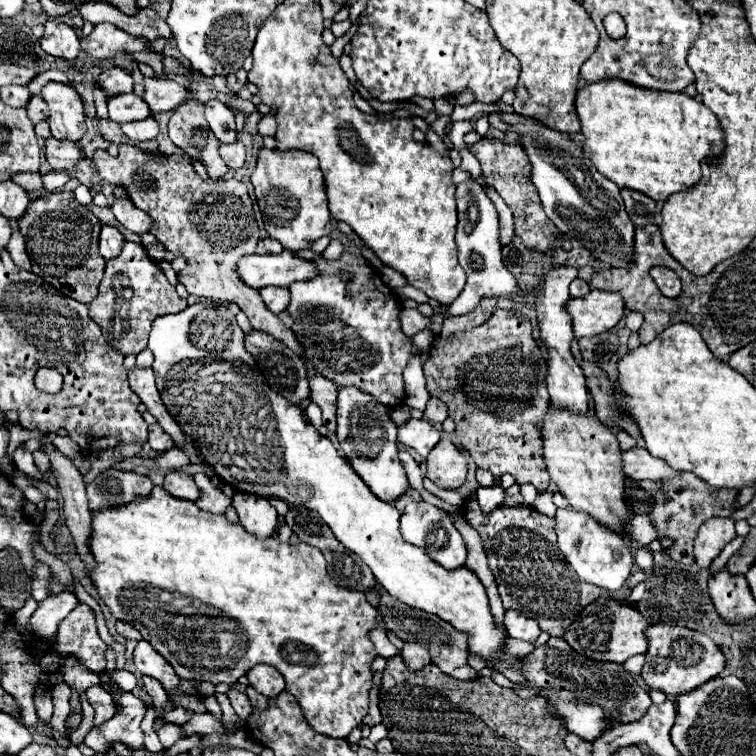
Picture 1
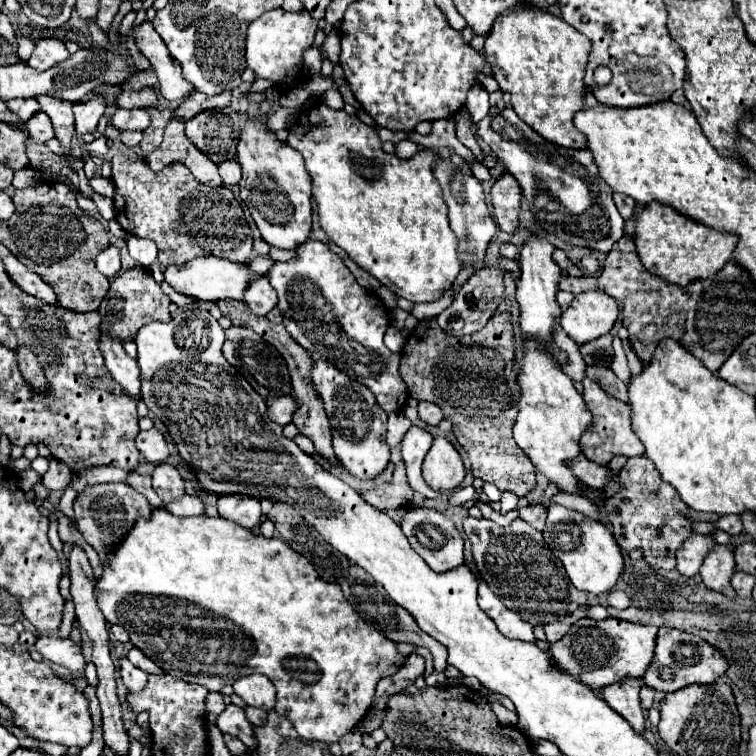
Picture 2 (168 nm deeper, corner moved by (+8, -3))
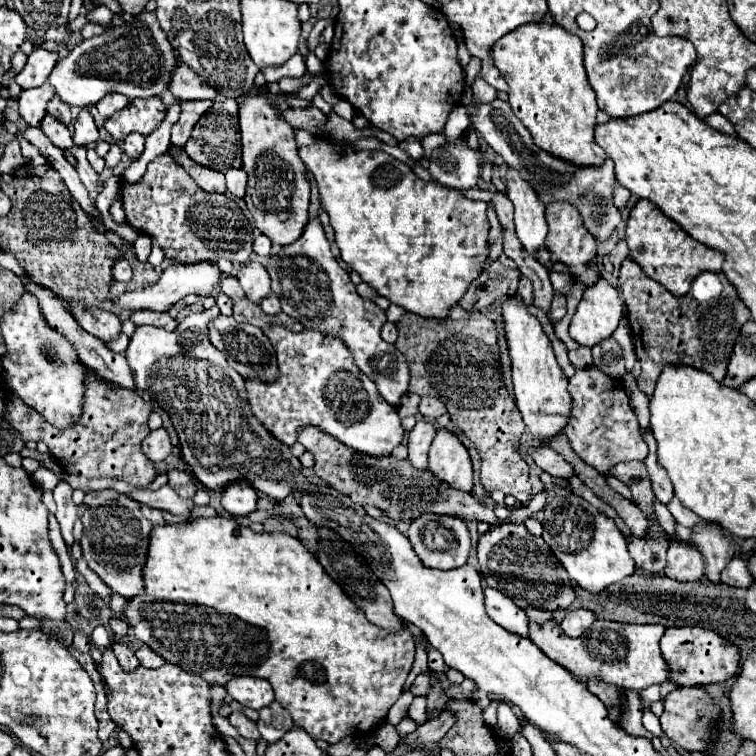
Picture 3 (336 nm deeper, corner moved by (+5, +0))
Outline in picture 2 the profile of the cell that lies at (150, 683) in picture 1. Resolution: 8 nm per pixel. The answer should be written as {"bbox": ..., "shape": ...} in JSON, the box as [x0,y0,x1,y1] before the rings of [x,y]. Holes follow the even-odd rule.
{"bbox":[120,658,148,692],"shape":[[[126,658],[120,660],[120,676],[122,676],[122,682],[128,688],[128,692],[140,692],[140,690],[144,690],[146,678],[148,678],[148,674],[144,674],[140,668],[136,668]]]}

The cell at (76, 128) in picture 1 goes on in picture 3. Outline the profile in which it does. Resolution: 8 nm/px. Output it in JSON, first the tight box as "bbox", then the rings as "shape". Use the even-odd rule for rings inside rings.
{"bbox":[47,95,73,125],"shape":[[[57,95],[51,97],[51,101],[47,103],[47,113],[53,115],[55,119],[59,119],[61,123],[69,125],[73,121],[73,115],[71,115],[71,107],[67,103],[63,103]]]}

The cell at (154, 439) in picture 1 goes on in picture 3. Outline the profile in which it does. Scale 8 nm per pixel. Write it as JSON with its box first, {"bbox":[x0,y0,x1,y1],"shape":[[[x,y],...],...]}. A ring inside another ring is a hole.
{"bbox":[143,427,171,461],"shape":[[[163,427],[151,431],[143,439],[143,453],[151,461],[163,461],[171,453],[171,441],[169,441],[169,435],[167,435],[167,431]]]}

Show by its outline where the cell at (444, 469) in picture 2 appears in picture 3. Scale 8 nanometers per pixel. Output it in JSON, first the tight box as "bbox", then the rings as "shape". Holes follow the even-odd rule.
{"bbox":[429,429,473,491],"shape":[[[439,429],[431,443],[429,471],[455,489],[471,491],[473,487],[473,467],[469,453],[463,443],[447,429]]]}

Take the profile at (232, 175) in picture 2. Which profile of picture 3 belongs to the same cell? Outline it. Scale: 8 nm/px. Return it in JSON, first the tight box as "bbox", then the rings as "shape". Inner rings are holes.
{"bbox":[225,169,247,197],"shape":[[[233,169],[225,171],[225,179],[227,179],[227,191],[231,195],[243,197],[245,195],[245,185],[247,185],[247,173],[243,169]]]}

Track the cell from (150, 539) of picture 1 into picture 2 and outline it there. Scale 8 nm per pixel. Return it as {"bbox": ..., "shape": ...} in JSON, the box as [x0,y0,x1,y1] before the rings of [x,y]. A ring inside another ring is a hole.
{"bbox":[96,508,406,744],"shape":[[[158,508],[152,512],[150,520],[140,518],[136,522],[136,526],[124,538],[124,542],[120,546],[116,546],[116,550],[108,556],[108,562],[110,562],[110,566],[104,568],[104,576],[100,578],[100,582],[96,586],[98,606],[110,624],[122,622],[122,626],[130,634],[130,642],[136,648],[140,648],[150,660],[154,660],[166,674],[170,674],[174,678],[182,678],[186,682],[202,684],[210,692],[218,692],[224,684],[234,684],[238,678],[254,674],[254,672],[268,676],[272,680],[272,684],[276,686],[276,708],[274,710],[280,716],[288,718],[294,724],[296,732],[306,740],[318,740],[318,742],[332,744],[332,742],[338,742],[352,728],[356,728],[360,724],[360,720],[372,708],[378,680],[392,676],[406,662],[406,656],[398,654],[396,642],[384,638],[384,634],[380,634],[368,622],[364,622],[364,618],[360,618],[360,614],[356,614],[356,610],[344,598],[340,586],[322,580],[318,576],[318,572],[314,570],[314,566],[302,554],[294,552],[286,542],[282,542],[278,538],[264,538],[262,534],[252,534],[248,528],[236,526],[222,516],[210,518],[206,514],[200,514],[200,516],[180,518],[180,516],[170,514],[164,508]]]}

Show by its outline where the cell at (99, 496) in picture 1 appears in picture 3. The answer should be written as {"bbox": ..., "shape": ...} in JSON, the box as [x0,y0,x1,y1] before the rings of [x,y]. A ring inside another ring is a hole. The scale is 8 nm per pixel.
{"bbox":[79,489,165,599],"shape":[[[103,489],[85,495],[79,505],[79,519],[83,521],[81,547],[87,565],[121,597],[131,599],[131,595],[139,595],[139,591],[143,591],[141,569],[147,557],[147,533],[155,525],[165,523],[163,513],[145,507],[125,493]]]}

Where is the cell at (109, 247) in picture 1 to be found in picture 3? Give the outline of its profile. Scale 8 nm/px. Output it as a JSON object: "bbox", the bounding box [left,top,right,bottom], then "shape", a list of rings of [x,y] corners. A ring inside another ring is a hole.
{"bbox":[113,259,133,281],"shape":[[[119,259],[115,265],[113,265],[113,279],[115,281],[129,281],[133,275],[131,271],[131,265],[127,259]]]}

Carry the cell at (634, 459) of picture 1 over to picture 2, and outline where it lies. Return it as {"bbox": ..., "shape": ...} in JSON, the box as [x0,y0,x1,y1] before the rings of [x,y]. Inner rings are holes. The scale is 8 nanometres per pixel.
{"bbox":[568,456,610,488],"shape":[[[584,456],[574,458],[572,462],[568,462],[568,466],[572,466],[572,474],[576,474],[578,482],[588,488],[602,488],[610,480],[610,472],[606,466],[596,466]]]}

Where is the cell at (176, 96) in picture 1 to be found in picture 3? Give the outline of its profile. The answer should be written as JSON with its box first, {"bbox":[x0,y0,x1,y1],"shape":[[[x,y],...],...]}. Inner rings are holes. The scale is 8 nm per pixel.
{"bbox":[97,93,131,119],"shape":[[[111,93],[111,95],[105,95],[105,97],[97,103],[97,109],[99,109],[99,113],[107,119],[107,117],[111,117],[115,111],[125,109],[129,103],[131,103],[129,97],[119,95],[119,93]]]}

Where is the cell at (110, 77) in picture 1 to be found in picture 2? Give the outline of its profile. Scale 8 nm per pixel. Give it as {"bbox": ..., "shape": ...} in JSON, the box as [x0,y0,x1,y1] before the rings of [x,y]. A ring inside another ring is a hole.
{"bbox":[74,96,106,136],"shape":[[[94,96],[92,100],[84,102],[82,108],[74,108],[74,118],[76,118],[76,134],[84,136],[88,132],[94,132],[98,126],[100,116],[106,110],[106,102],[102,96]]]}

